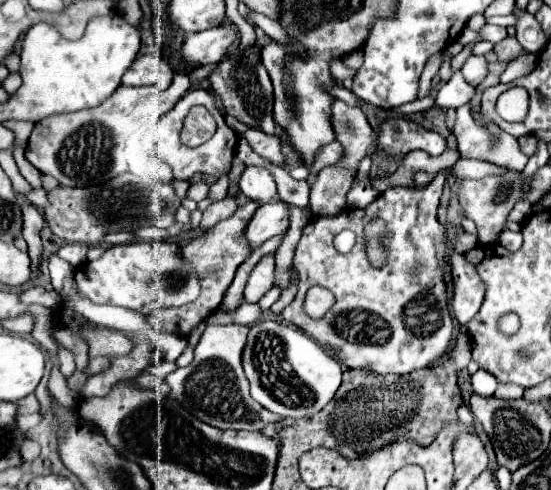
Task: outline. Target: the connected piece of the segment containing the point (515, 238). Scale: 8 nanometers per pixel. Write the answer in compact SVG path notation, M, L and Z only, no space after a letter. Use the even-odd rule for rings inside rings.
M504 231L500 235L500 245L506 247L508 251L518 251L522 247L522 233L514 233L514 231Z

